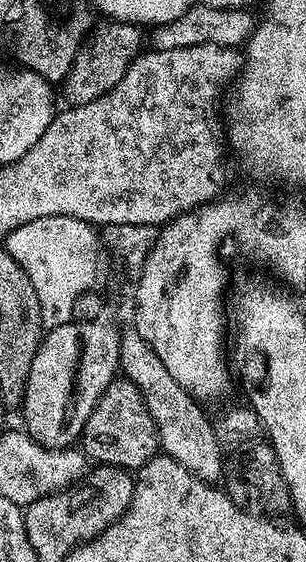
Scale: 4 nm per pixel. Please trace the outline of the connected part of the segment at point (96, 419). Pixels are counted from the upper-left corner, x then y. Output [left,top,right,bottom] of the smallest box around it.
[79,377,158,469]

